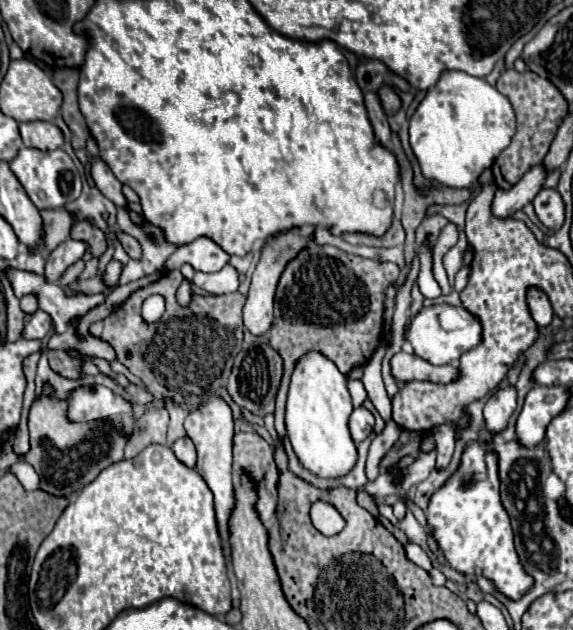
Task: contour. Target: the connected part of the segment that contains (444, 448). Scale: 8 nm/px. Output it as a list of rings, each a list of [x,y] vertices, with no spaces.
[[[442,425],[432,431],[436,445],[436,469],[442,471],[448,467],[454,453],[454,427]]]

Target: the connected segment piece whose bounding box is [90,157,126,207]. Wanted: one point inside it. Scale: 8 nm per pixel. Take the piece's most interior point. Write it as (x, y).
(104, 178)

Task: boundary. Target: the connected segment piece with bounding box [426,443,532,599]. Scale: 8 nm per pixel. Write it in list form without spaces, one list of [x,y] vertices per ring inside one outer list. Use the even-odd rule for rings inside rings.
[[[468,443],[462,455],[460,469],[452,479],[430,497],[426,511],[428,525],[434,527],[434,537],[444,549],[444,555],[454,571],[482,573],[494,581],[506,597],[518,599],[532,587],[532,577],[524,573],[514,551],[512,527],[500,503],[496,455],[486,455],[484,445]]]

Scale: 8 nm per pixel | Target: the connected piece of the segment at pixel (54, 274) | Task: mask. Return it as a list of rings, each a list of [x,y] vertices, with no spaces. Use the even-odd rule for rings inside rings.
[[[68,239],[64,243],[60,243],[48,257],[46,261],[46,269],[44,269],[44,277],[48,279],[48,283],[56,283],[62,273],[72,265],[76,263],[82,255],[86,253],[86,243],[82,241],[74,241],[74,239]]]

